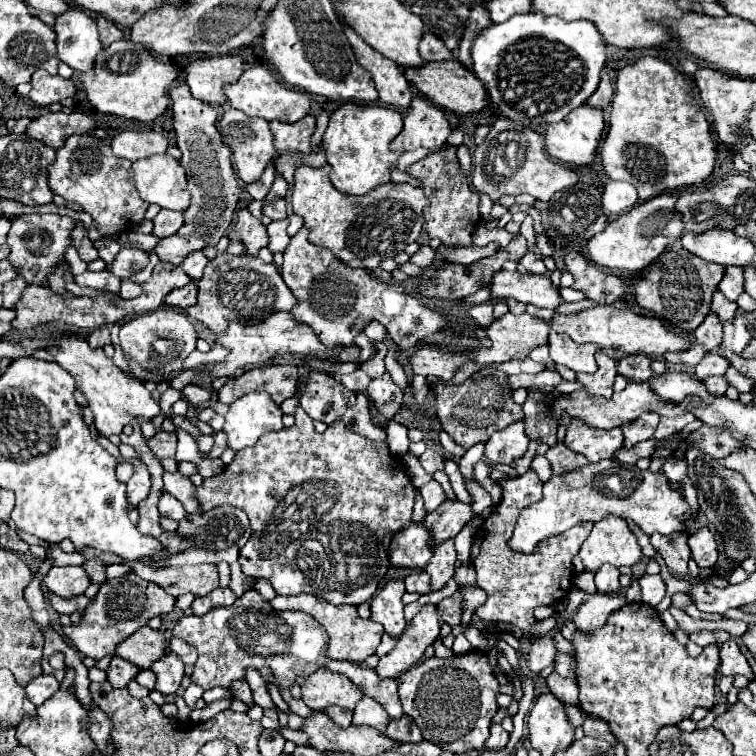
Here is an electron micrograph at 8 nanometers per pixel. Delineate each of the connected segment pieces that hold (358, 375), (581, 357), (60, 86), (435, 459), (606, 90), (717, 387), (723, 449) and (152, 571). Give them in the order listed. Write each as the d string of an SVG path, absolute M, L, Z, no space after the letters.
M357 369L357 371L353 371L353 373L341 377L341 383L343 383L347 389L351 389L351 391L359 391L359 393L365 393L369 381L371 381L371 377L369 377L367 373L363 373L361 369Z
M551 331L549 347L551 347L551 359L557 365L565 365L573 369L575 373L595 373L597 371L597 361L593 357L597 351L597 345L591 345L591 343L581 345L581 343L575 343L567 335Z
M37 69L31 77L29 99L39 107L49 107L67 97L73 97L77 91L71 79L63 79L59 75L49 75L45 69Z
M427 449L427 451L419 457L419 461L421 461L421 465L423 465L423 469L425 469L427 473L435 473L435 471L443 469L443 457L441 457L437 451L433 451L433 449Z
M601 75L601 81L599 81L599 87L597 91L587 99L587 103L591 107L597 107L597 109L607 109L609 103L613 99L613 81L609 75Z
M715 375L707 377L707 379L703 381L703 385L705 385L705 389L707 389L711 395L715 395L715 397L725 395L725 389L727 389L725 377L715 377Z
M703 425L699 431L689 433L687 441L693 441L699 449L703 449L707 455L711 455L715 459L723 459L729 453L745 447L745 443L731 437L727 429L717 431L717 427L709 427L709 425Z
M141 561L129 563L131 569L145 581L161 585L173 597L183 593L207 595L219 587L219 575L215 565L183 565L183 567L149 567Z

